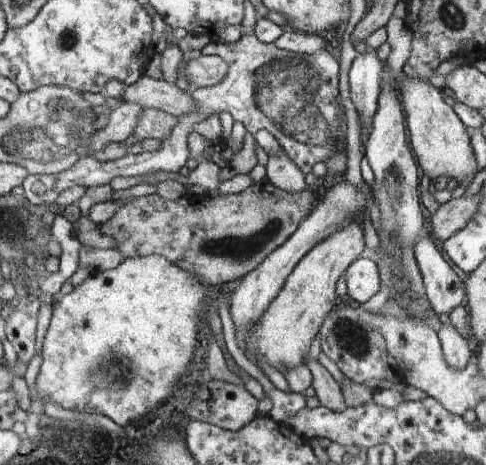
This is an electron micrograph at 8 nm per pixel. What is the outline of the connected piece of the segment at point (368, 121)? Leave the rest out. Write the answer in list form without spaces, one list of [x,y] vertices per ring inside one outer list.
[[[372,48],[360,54],[352,62],[349,71],[351,107],[359,116],[361,144],[365,146],[372,132],[372,122],[379,108],[381,83],[383,82],[384,62]]]

